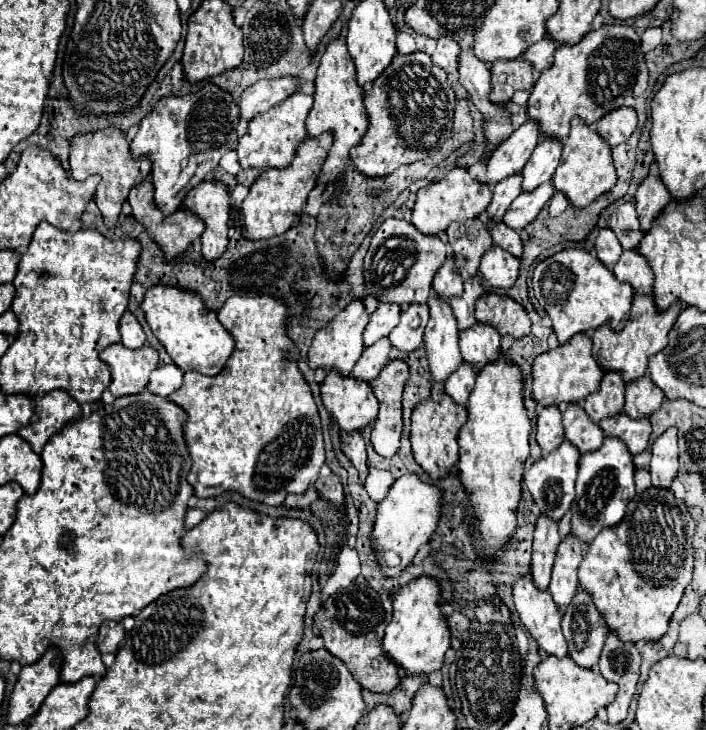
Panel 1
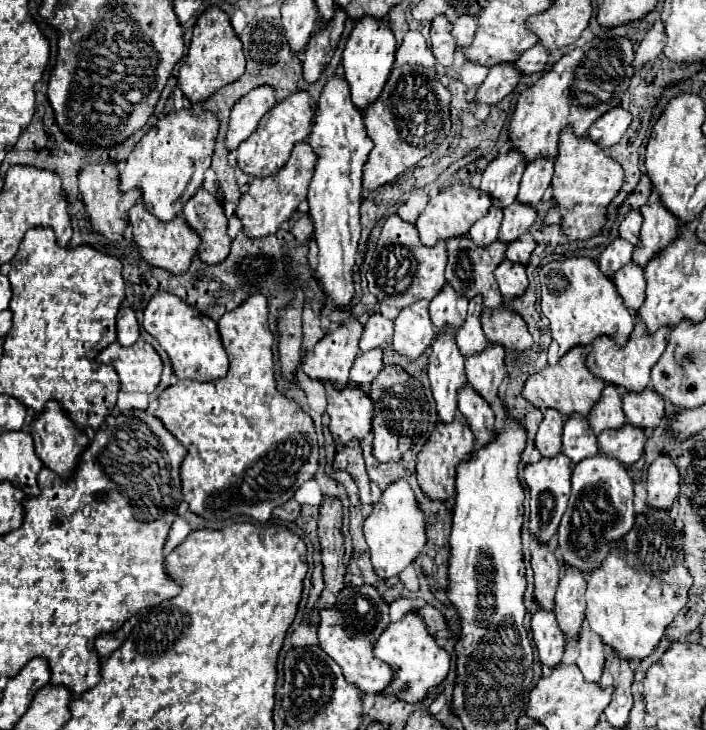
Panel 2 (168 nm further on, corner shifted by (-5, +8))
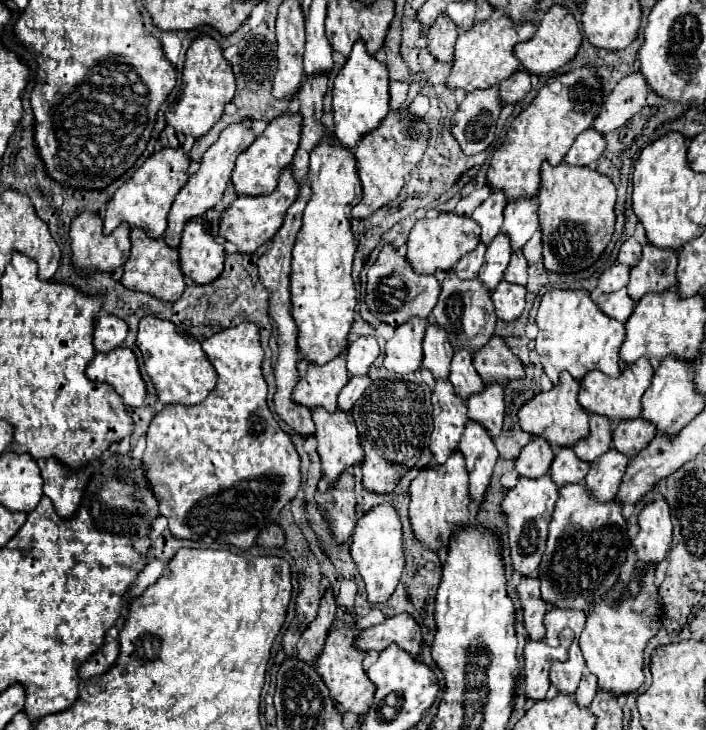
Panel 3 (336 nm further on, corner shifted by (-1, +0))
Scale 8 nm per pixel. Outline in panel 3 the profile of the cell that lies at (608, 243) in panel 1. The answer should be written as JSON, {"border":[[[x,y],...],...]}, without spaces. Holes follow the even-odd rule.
{"border":[[[618,262],[614,266],[610,266],[608,270],[602,272],[600,280],[598,280],[598,288],[608,294],[608,292],[616,292],[620,288],[624,288],[628,284],[628,276],[630,276],[630,268],[628,266],[620,266]]]}

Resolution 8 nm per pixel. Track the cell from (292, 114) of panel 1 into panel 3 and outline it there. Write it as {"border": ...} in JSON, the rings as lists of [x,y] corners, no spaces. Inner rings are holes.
{"border":[[[284,114],[284,116],[274,118],[266,126],[262,136],[258,136],[256,142],[248,150],[244,150],[244,154],[238,156],[234,172],[232,172],[232,184],[234,184],[236,194],[266,196],[266,194],[274,192],[278,178],[280,178],[280,170],[284,170],[292,164],[292,158],[294,158],[298,144],[300,144],[300,134],[302,134],[300,114]]]}

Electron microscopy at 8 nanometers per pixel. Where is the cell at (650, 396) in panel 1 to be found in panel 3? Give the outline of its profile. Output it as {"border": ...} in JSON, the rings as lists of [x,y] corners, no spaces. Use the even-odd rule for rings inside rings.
{"border":[[[636,418],[632,422],[620,422],[618,426],[614,426],[612,436],[614,448],[624,456],[634,458],[642,448],[646,448],[654,440],[656,430]]]}

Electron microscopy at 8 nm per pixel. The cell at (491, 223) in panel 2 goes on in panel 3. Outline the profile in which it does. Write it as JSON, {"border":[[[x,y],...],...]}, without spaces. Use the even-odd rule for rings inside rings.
{"border":[[[478,246],[476,250],[468,252],[464,258],[460,258],[460,262],[456,264],[454,268],[454,274],[460,278],[460,280],[472,280],[478,276],[478,270],[484,262],[484,252],[486,252],[486,246]]]}

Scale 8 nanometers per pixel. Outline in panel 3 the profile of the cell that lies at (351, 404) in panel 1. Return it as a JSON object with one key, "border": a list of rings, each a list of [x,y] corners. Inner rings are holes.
{"border":[[[314,410],[312,420],[316,424],[314,436],[318,440],[322,476],[328,480],[328,486],[334,486],[346,468],[364,460],[358,430],[352,414],[340,414],[340,410],[336,414]]]}

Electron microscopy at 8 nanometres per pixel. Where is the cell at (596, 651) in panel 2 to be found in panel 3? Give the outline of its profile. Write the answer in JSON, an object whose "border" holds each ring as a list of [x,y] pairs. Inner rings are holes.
{"border":[[[584,674],[582,682],[578,684],[578,690],[574,692],[574,702],[580,706],[580,708],[590,708],[590,702],[594,700],[596,696],[596,678],[592,678],[592,674]]]}

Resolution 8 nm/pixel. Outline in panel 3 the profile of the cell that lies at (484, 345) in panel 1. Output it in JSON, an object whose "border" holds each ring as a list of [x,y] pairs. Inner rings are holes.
{"border":[[[486,386],[480,394],[468,400],[468,418],[484,426],[492,438],[500,434],[504,422],[502,396],[502,386]]]}

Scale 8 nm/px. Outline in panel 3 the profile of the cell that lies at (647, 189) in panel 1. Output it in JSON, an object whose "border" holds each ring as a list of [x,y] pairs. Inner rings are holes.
{"border":[[[644,246],[642,260],[632,268],[628,282],[628,296],[638,302],[644,294],[664,292],[676,286],[678,256],[672,250],[656,250],[656,246]]]}

